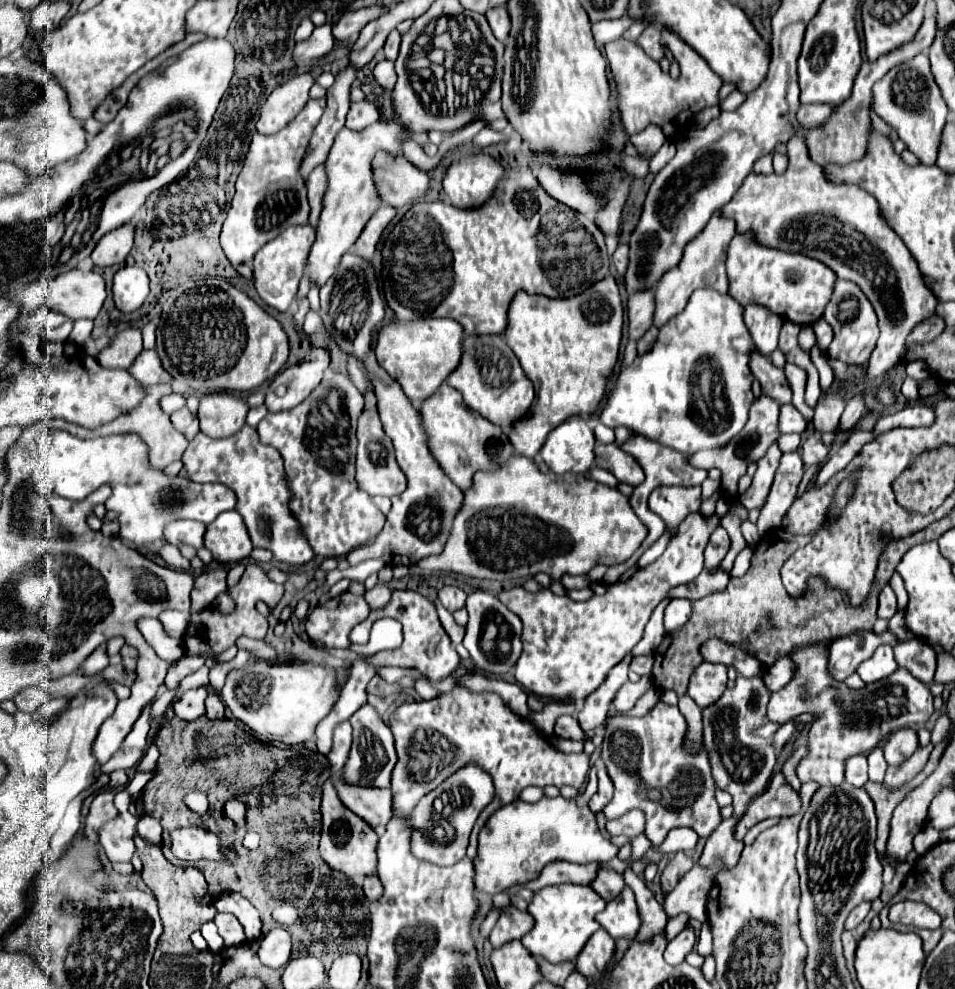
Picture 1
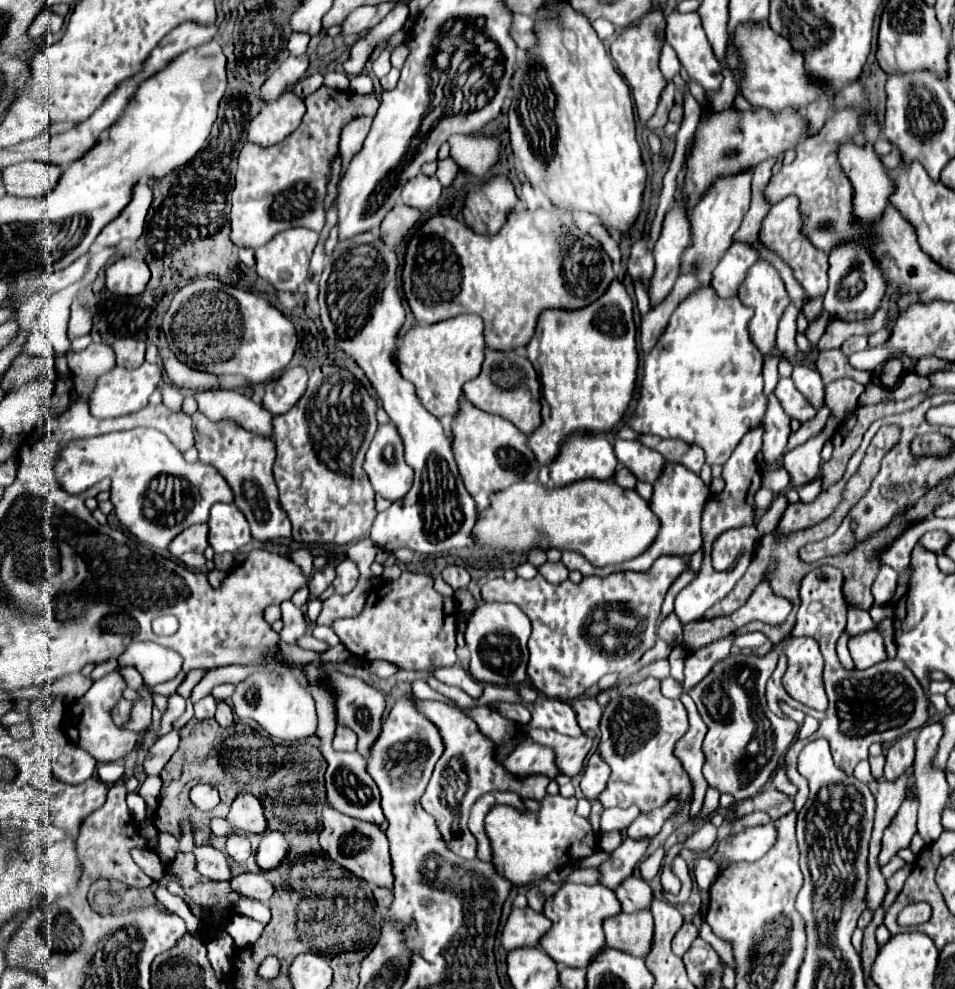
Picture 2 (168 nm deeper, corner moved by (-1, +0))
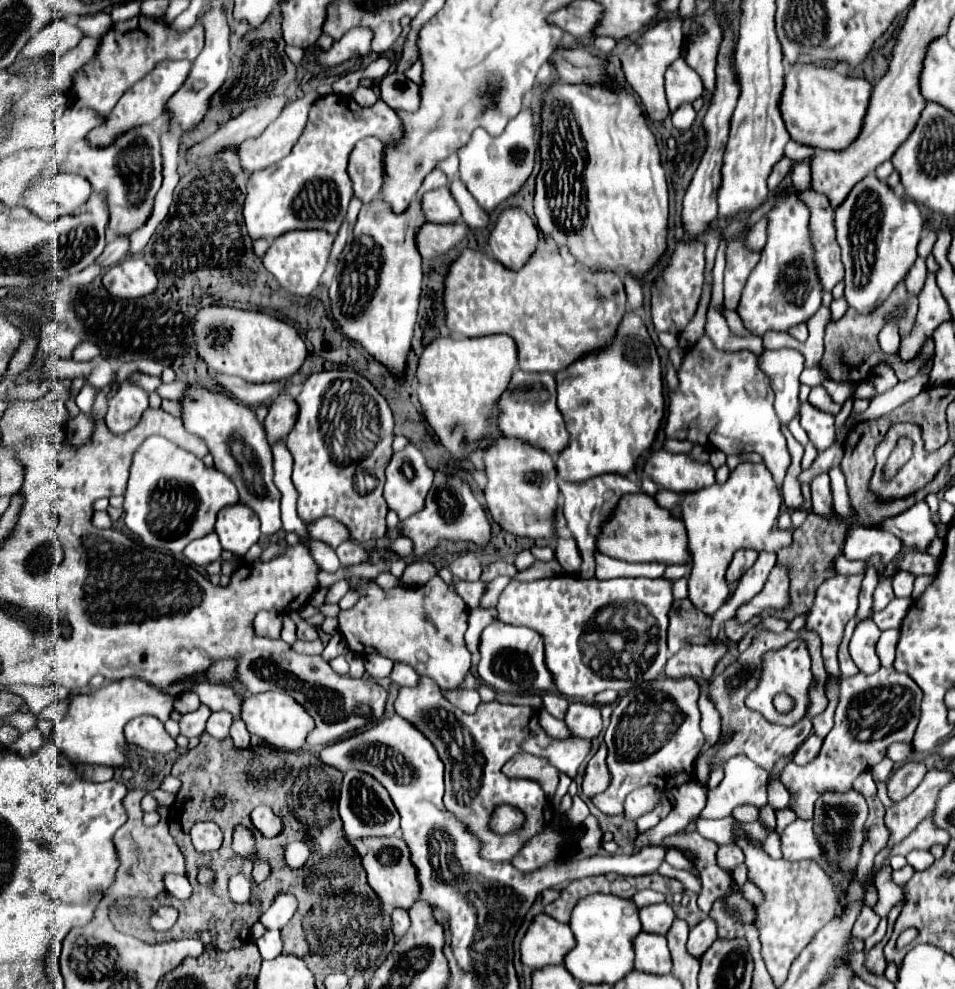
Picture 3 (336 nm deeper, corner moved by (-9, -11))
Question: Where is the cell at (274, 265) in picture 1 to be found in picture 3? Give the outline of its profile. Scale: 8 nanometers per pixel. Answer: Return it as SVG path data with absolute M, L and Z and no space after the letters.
M292 230L290 234L282 234L282 238L274 238L262 260L282 288L296 296L310 296L328 266L332 242L334 234L326 234L322 230Z

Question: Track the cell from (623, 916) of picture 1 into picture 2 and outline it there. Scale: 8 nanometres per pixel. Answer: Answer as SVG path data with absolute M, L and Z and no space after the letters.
M620 911L618 915L606 919L602 927L608 947L620 949L636 957L646 957L650 953L654 931L650 911L638 911L638 915L626 915L624 911Z

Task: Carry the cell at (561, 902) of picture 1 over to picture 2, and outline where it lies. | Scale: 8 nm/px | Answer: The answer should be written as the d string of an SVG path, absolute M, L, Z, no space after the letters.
M566 883L562 891L556 891L544 907L544 915L552 921L552 929L542 935L542 941L538 943L540 949L544 949L558 965L566 967L586 967L588 961L604 949L604 931L602 921L610 915L616 915L620 911L620 903L614 895L614 891L602 887L602 885L576 885Z

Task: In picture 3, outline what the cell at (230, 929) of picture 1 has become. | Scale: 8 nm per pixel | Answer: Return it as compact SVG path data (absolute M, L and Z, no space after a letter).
M268 930L258 942L256 942L260 954L264 960L272 960L282 954L282 938L278 930Z

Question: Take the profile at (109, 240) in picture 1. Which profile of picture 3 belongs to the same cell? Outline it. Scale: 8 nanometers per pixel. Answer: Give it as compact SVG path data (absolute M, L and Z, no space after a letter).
M138 126L138 130L128 130L110 146L90 146L90 142L82 138L68 148L64 172L82 174L96 192L104 194L110 214L108 226L116 234L128 236L150 216L154 196L162 184L160 136L152 126Z

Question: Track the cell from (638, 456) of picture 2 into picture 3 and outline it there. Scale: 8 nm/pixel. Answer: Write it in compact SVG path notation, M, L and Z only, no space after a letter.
M654 452L644 464L644 472L664 490L692 492L716 482L712 464L694 462L688 454Z

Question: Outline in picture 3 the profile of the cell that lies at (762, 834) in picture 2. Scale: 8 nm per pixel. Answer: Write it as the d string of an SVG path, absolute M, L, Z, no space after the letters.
M796 818L782 836L782 852L786 860L818 860L822 866L826 866L826 854L822 854L822 844L818 842L818 836L814 834L814 822Z

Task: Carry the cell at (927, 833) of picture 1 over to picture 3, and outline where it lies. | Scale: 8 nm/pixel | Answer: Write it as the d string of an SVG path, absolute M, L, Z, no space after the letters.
M912 850L912 852L906 856L906 860L908 860L908 864L910 864L914 870L922 872L922 870L926 870L926 868L934 862L934 856L932 856L930 852L924 852L924 850Z

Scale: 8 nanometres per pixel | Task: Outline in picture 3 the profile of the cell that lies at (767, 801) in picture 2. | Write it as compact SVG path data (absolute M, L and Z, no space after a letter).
M782 808L782 810L776 810L776 832L780 834L790 822L796 820L796 814L790 810L790 808Z

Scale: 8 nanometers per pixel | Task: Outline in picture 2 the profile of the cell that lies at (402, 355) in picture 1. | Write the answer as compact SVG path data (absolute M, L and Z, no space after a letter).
M458 315L430 327L412 327L396 347L400 375L416 387L420 403L436 417L454 417L458 413L462 385L480 373L482 361L484 337L478 315Z

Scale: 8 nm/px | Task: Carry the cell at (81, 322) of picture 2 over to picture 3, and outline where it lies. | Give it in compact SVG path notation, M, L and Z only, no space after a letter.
M82 342L76 350L74 350L74 360L94 360L100 356L100 347L92 342Z

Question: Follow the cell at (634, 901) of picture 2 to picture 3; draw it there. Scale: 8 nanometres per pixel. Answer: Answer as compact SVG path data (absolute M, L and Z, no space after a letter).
M666 902L652 904L652 906L646 906L640 910L642 928L644 928L644 932L652 932L652 934L666 936L674 918L676 918L676 914L674 914L672 906Z

